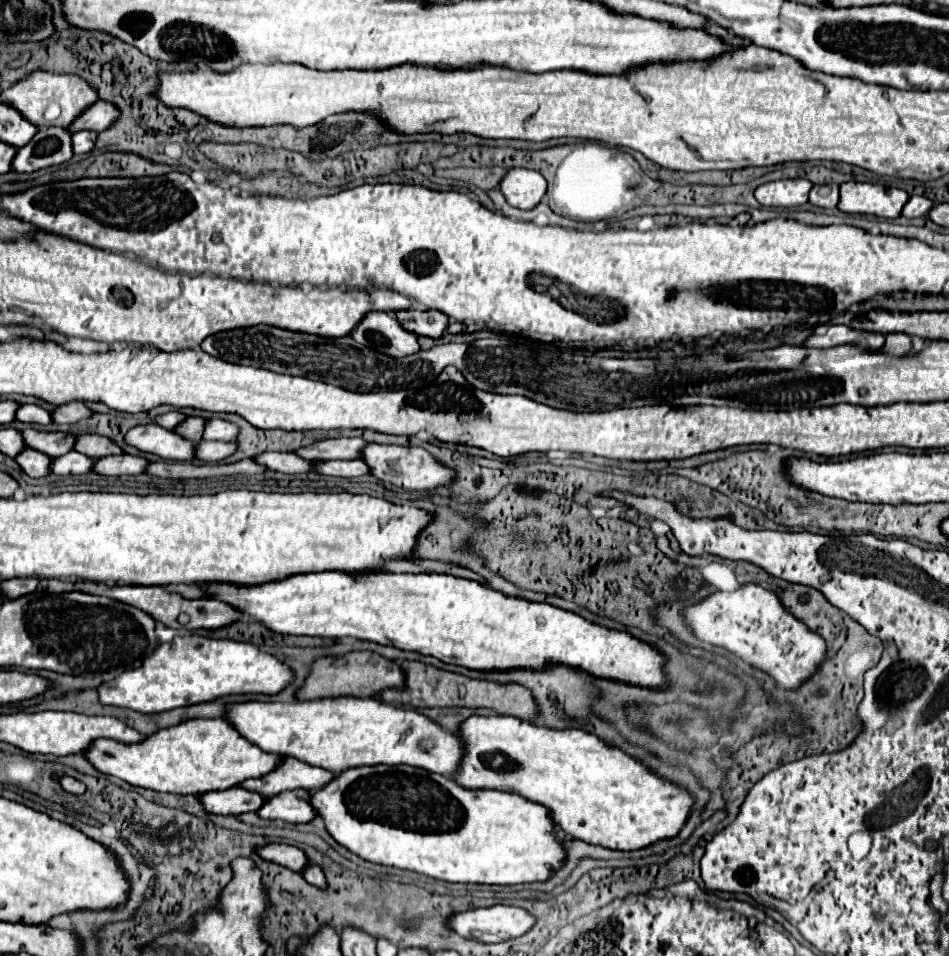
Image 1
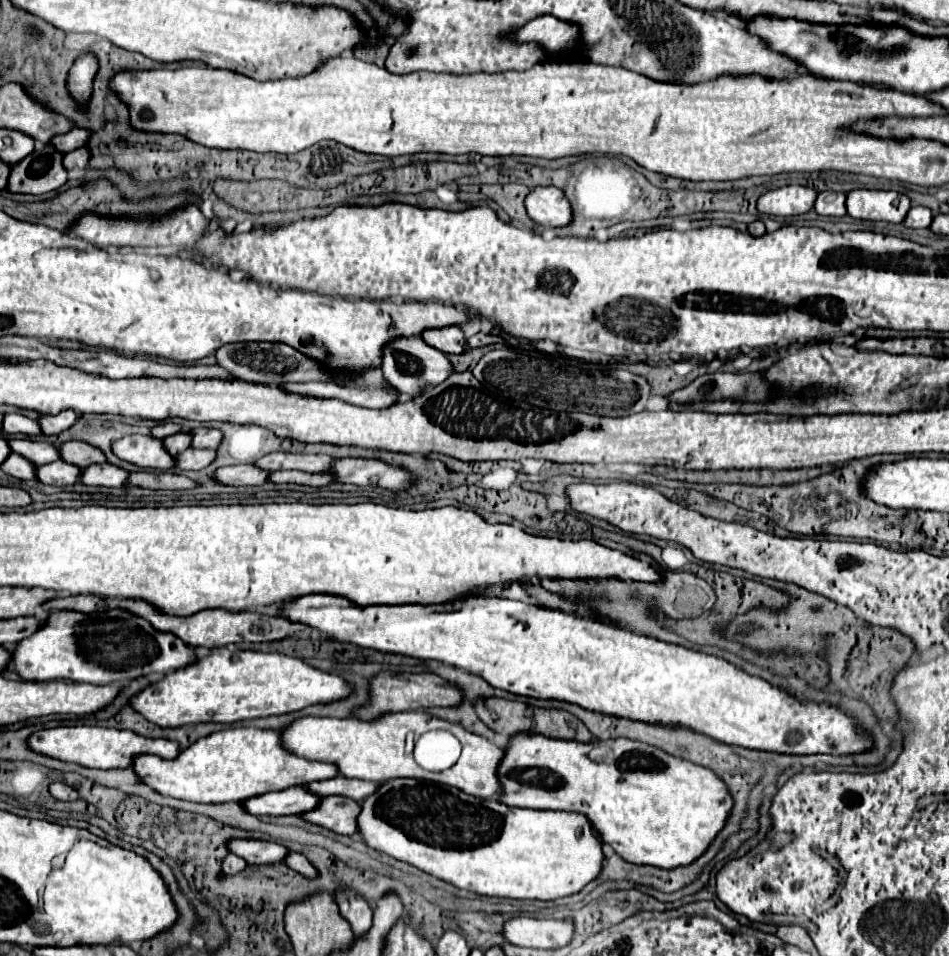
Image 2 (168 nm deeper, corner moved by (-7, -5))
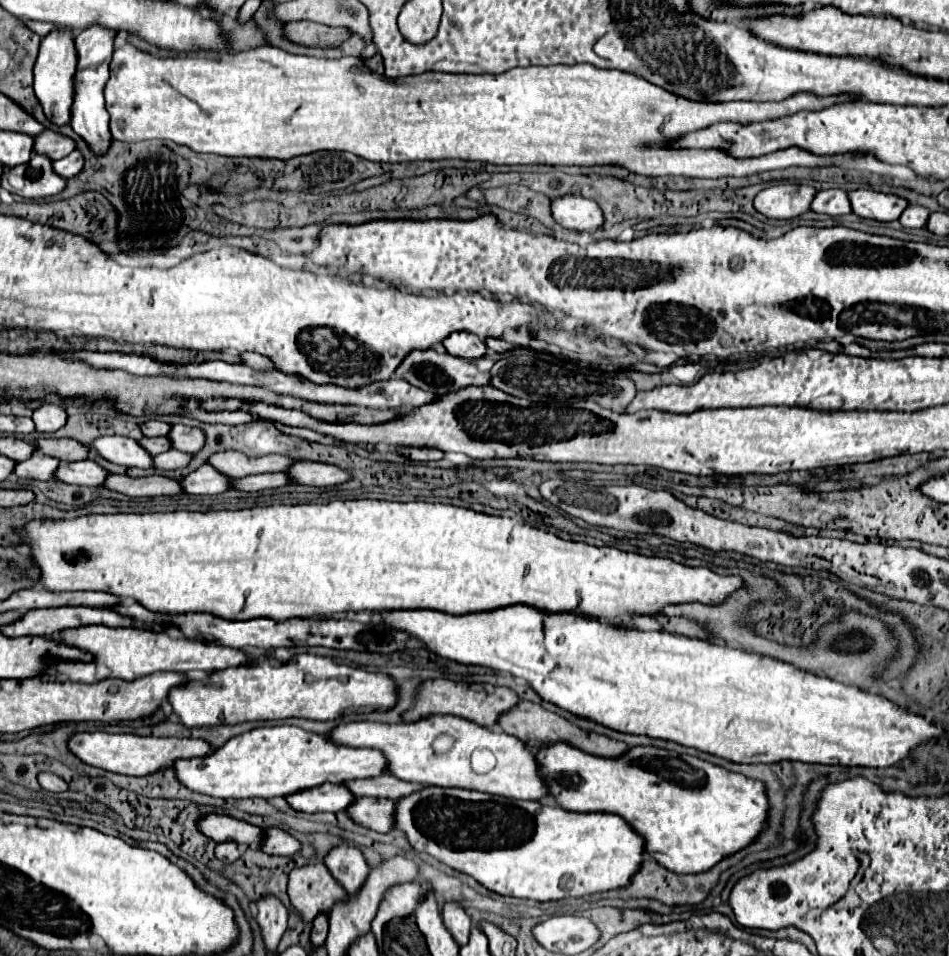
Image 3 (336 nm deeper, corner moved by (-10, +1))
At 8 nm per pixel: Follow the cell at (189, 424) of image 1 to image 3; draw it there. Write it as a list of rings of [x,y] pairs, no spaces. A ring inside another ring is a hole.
[[[141,437],[141,447],[145,447],[145,451],[149,451],[149,455],[159,455],[159,453],[165,453],[171,449],[171,443],[167,437]]]

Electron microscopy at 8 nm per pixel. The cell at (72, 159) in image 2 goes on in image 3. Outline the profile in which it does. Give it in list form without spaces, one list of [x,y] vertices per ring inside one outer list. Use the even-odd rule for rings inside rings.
[[[77,149],[69,153],[65,159],[53,163],[53,171],[57,171],[57,175],[63,175],[63,179],[75,177],[81,169],[83,169],[83,155]]]

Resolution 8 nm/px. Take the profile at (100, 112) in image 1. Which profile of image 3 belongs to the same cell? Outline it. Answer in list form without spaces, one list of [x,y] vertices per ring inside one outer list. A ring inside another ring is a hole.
[[[45,129],[41,135],[37,135],[35,137],[35,145],[33,145],[35,153],[49,155],[49,159],[53,159],[53,161],[63,159],[73,149],[75,149],[75,143],[69,137],[59,135],[55,131],[49,131],[49,129]]]

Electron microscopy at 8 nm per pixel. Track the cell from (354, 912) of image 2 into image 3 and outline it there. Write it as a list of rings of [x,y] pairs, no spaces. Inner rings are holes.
[[[351,845],[335,847],[335,851],[329,851],[329,855],[325,855],[323,863],[331,871],[331,875],[345,887],[345,891],[349,895],[353,895],[361,889],[361,885],[365,883],[365,877],[369,873],[369,865],[367,865],[363,853]]]

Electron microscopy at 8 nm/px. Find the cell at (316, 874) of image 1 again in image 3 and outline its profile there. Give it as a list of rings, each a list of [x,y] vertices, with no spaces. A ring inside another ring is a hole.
[[[265,827],[265,839],[261,841],[261,851],[269,855],[295,855],[301,849],[301,843],[279,827]]]

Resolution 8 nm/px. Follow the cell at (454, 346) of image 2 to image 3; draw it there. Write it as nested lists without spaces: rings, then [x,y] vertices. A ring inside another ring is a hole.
[[[453,333],[443,341],[443,345],[449,355],[469,359],[469,361],[483,357],[487,351],[485,341],[481,341],[477,335],[471,335],[471,333]]]

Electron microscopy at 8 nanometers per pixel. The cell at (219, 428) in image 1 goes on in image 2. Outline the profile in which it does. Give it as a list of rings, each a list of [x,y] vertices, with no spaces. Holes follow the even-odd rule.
[[[200,427],[200,429],[194,429],[192,433],[194,433],[192,447],[200,447],[200,449],[218,449],[218,445],[222,443],[222,433],[218,433],[218,429]]]

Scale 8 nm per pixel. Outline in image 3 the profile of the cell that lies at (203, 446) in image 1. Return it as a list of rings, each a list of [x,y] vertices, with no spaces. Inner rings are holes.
[[[169,449],[157,457],[153,457],[153,467],[155,469],[181,469],[189,463],[191,455],[189,453],[181,453],[177,449]]]

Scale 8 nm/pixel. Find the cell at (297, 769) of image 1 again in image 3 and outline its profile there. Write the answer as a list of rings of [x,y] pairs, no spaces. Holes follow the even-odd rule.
[[[381,775],[377,779],[355,779],[353,783],[345,783],[353,795],[357,797],[387,797],[387,799],[403,799],[405,795],[411,795],[411,791],[421,791],[423,785],[419,783],[407,783],[393,775]]]

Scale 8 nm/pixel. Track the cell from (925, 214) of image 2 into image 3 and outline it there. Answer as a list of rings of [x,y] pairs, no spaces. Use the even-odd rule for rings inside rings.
[[[909,205],[899,223],[905,227],[905,229],[919,229],[919,227],[925,227],[927,225],[927,219],[929,219],[929,211],[921,205]]]

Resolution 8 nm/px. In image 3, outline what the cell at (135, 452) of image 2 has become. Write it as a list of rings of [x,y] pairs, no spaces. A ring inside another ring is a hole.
[[[111,435],[99,437],[89,445],[89,453],[95,453],[109,463],[125,465],[125,467],[153,467],[151,455],[133,439]]]

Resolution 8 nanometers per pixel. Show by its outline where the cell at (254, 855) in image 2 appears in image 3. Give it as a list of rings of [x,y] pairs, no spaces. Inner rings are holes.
[[[209,813],[209,815],[203,815],[199,821],[197,821],[197,829],[221,843],[221,841],[235,841],[239,845],[259,845],[261,839],[263,839],[263,831],[255,825],[249,825],[245,821],[239,821],[235,817],[229,817],[229,815],[217,815],[217,813]]]

